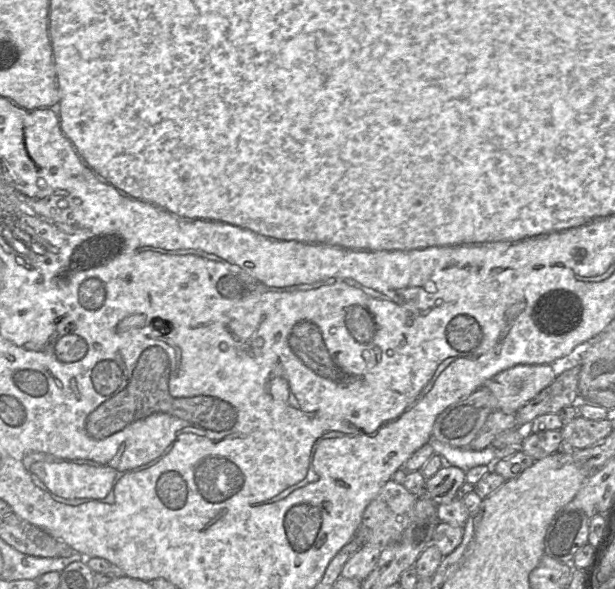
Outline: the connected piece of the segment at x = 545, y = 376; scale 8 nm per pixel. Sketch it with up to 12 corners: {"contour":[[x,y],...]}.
{"contour":[[519,364],[488,379],[497,409],[516,413],[559,375]]}

